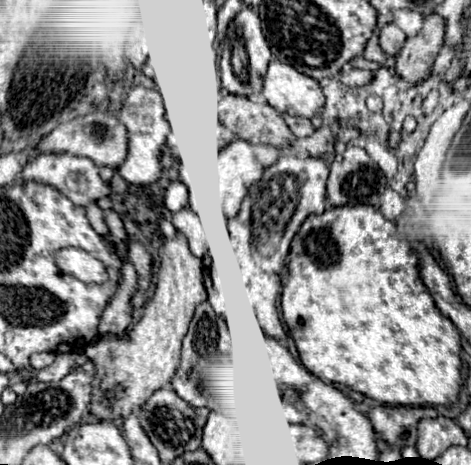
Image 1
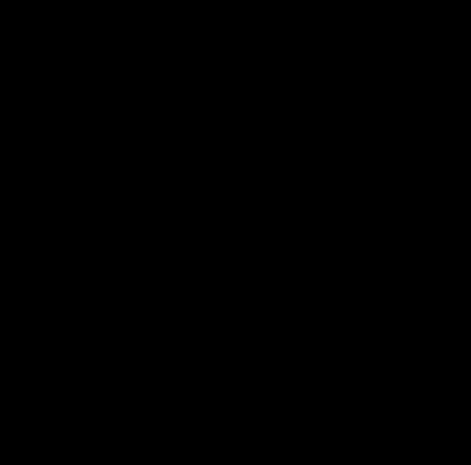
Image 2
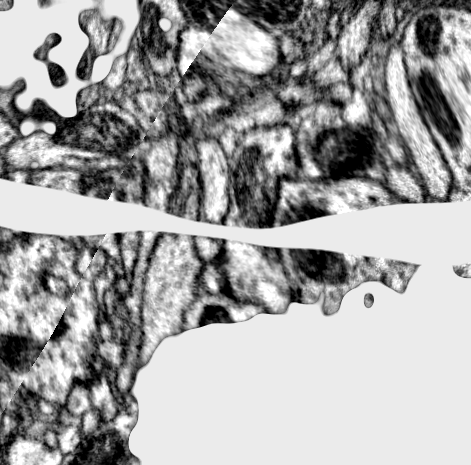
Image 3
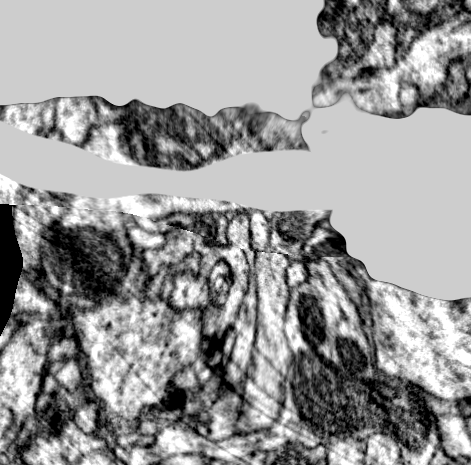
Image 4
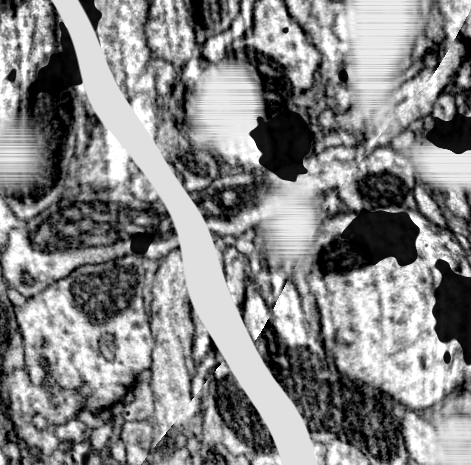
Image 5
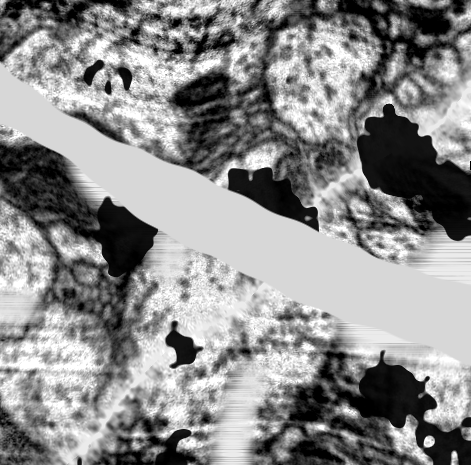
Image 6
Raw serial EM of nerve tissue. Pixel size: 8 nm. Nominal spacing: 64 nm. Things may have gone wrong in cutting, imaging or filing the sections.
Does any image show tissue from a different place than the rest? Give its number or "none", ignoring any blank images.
6

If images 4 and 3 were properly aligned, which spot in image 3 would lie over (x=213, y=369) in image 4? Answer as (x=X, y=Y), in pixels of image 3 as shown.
(x=110, y=334)

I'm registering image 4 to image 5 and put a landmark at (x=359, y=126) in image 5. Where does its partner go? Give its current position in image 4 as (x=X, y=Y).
(x=396, y=57)

